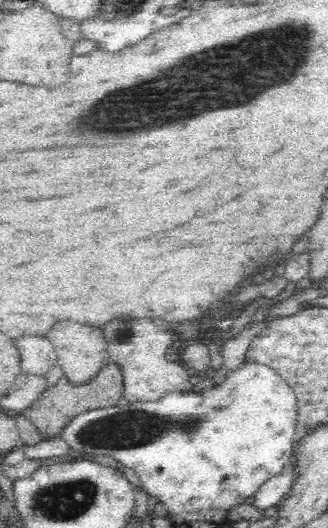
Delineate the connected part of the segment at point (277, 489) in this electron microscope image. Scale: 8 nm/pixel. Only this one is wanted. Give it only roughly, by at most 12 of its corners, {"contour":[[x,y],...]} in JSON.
{"contour":[[295,462],[255,492],[252,505],[261,510],[277,506],[296,478]]}

